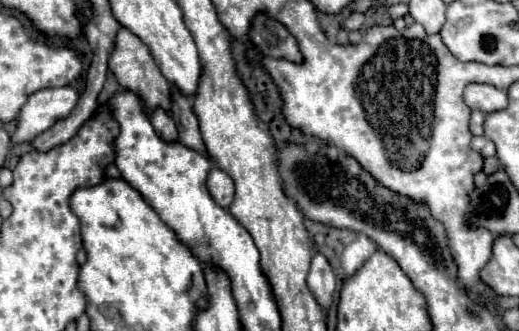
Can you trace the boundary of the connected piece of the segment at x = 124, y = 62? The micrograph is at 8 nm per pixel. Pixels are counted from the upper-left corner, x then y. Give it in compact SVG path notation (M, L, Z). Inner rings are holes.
M125 27L119 29L119 33L117 33L115 49L113 49L111 57L109 57L109 69L117 75L119 83L125 89L131 89L133 93L141 95L141 99L145 101L145 105L151 111L161 107L161 109L167 111L167 115L171 115L171 85L169 85L169 81L161 75L149 47L145 47L145 43L141 43L141 39L137 39L137 35L127 31Z

